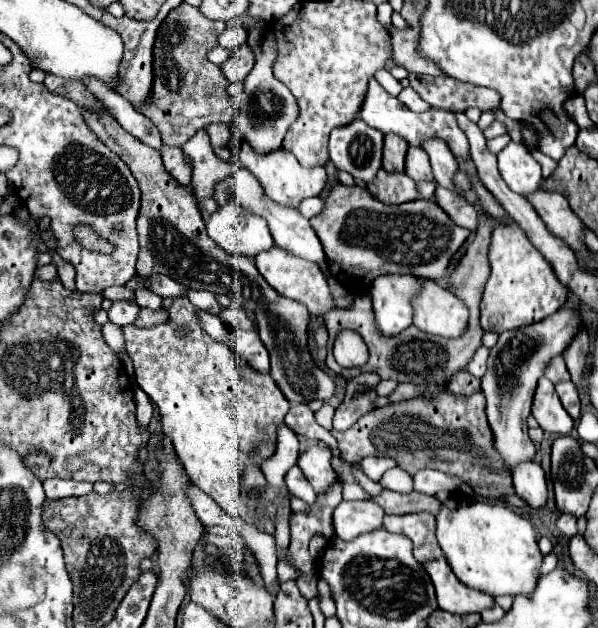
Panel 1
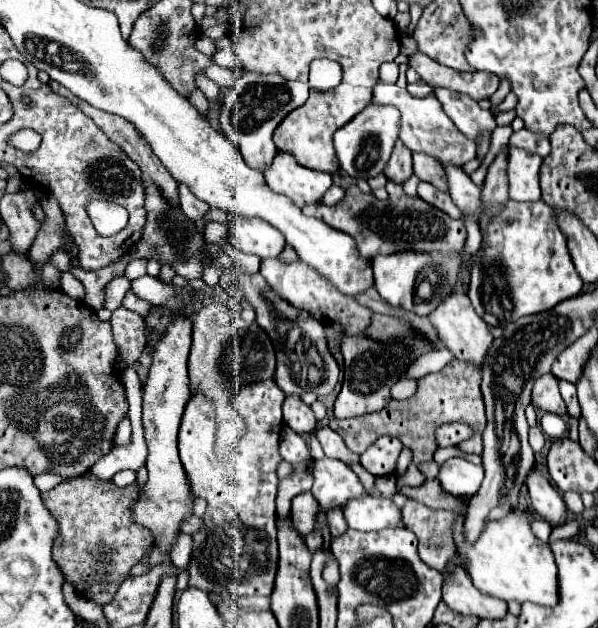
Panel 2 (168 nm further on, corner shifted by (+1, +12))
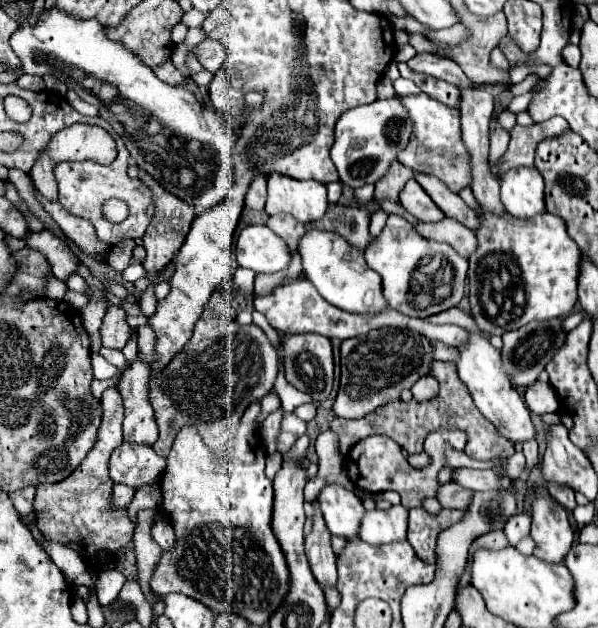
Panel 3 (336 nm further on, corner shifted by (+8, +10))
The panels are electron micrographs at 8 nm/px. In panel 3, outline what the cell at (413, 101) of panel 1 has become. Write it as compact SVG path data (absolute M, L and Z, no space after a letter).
M399 78L399 80L395 80L393 84L395 84L395 92L397 92L399 96L407 96L407 94L421 94L421 90L419 90L413 82L409 82L409 80L405 80L405 78Z

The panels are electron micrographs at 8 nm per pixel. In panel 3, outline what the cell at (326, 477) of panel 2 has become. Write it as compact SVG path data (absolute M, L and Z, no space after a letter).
M327 484L317 496L317 504L331 534L343 536L347 540L357 536L357 526L365 508L351 490L341 484Z

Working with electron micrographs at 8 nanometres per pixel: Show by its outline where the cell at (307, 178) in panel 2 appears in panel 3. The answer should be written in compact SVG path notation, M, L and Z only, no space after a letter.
M273 172L267 182L267 204L265 212L273 214L291 214L299 222L313 222L325 214L327 188L315 180L295 180L291 176Z

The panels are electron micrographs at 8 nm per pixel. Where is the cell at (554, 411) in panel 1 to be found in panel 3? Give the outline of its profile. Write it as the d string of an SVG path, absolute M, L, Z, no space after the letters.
M537 380L533 386L525 390L525 404L535 414L547 414L559 410L559 396L553 386L545 380Z

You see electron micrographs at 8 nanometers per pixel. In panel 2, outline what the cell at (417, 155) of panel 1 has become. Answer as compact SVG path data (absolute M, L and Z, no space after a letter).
M414 154L414 174L424 182L434 184L438 190L448 192L448 182L444 180L444 166L440 166L436 158L426 154Z

